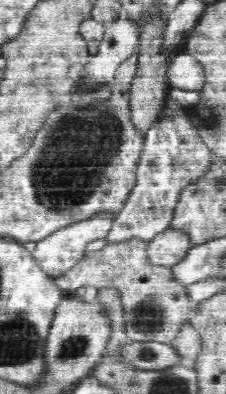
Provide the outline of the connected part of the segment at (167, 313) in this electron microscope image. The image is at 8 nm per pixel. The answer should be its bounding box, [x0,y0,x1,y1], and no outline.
[52,240,196,343]

